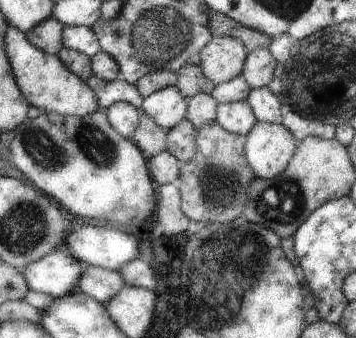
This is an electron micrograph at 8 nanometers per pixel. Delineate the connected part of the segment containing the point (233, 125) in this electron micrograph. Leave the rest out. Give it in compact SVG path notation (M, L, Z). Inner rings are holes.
M245 100L220 104L215 121L225 131L246 137L258 122L254 109Z

